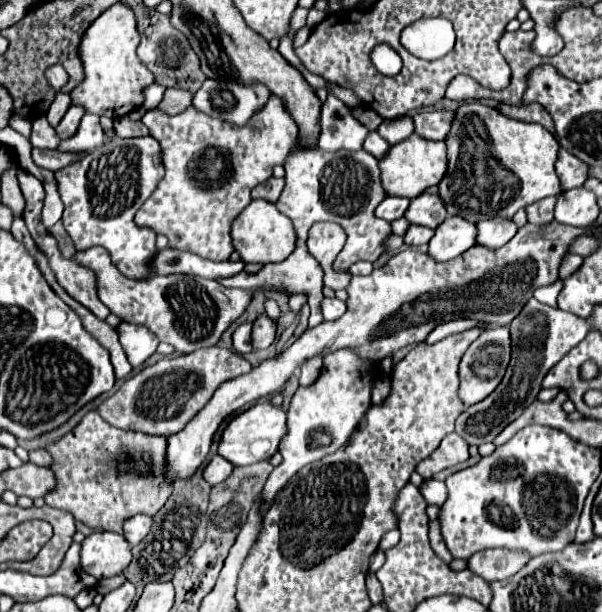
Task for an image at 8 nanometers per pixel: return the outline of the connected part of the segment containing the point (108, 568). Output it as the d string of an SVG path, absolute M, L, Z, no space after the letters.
M94 532L82 542L82 566L88 574L110 578L122 574L132 562L132 546L122 534L116 532Z

